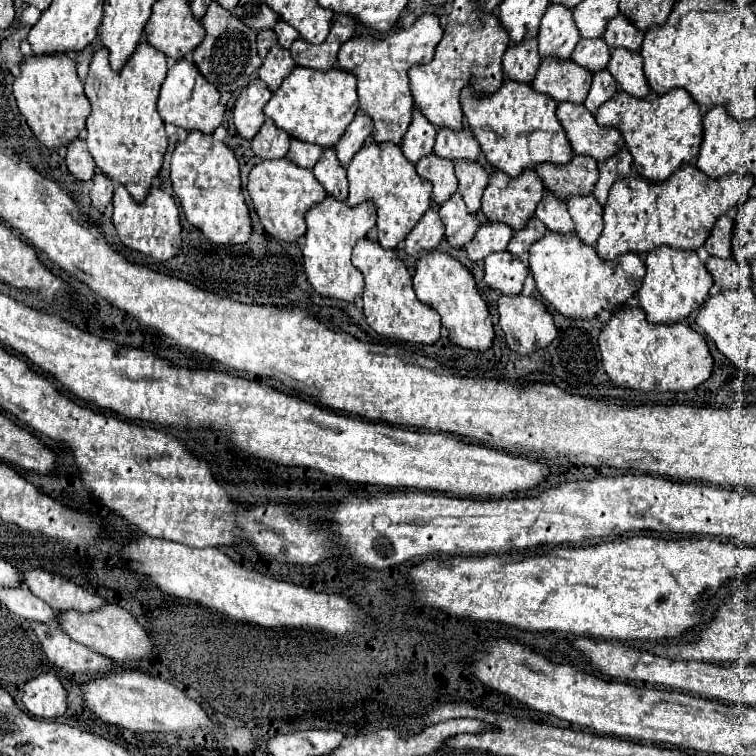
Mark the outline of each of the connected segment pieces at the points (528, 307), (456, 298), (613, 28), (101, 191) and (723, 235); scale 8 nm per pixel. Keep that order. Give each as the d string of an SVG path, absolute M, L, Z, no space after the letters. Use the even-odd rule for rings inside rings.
M500 295L498 299L498 313L500 313L500 327L506 335L506 343L512 351L518 355L528 355L540 347L548 347L552 339L556 337L556 327L552 313L546 309L546 305L536 299L534 295Z
M430 249L422 253L422 257L416 263L414 291L420 301L430 303L440 313L442 327L448 331L448 337L454 345L478 349L478 351L486 351L492 345L494 329L488 317L490 315L488 305L482 299L474 275L456 257L438 249Z
M618 13L604 33L604 41L610 47L626 47L630 51L638 51L644 39L644 31L640 31L624 13Z
M96 173L92 177L92 189L90 189L90 197L92 197L92 205L104 213L104 207L112 201L116 189L116 181L112 181L108 175L104 173Z
M720 215L710 237L704 247L710 255L730 257L732 255L732 235L734 235L734 219L730 215Z

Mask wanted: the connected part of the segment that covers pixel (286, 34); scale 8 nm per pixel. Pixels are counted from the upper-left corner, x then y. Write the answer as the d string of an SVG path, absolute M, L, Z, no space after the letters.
M282 19L274 25L274 31L278 35L278 45L286 47L286 49L292 45L294 39L298 39L298 31L294 31L294 27L290 23L284 23Z

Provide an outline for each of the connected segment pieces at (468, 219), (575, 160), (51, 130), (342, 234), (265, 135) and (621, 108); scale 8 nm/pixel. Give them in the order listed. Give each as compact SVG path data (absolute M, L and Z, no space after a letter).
M456 191L448 201L440 205L440 215L446 225L444 237L450 241L452 247L466 245L474 237L474 231L480 225L476 213L468 211L460 191Z
M574 155L566 165L540 163L536 173L548 191L554 191L560 199L570 195L588 195L598 181L598 163L590 155Z
M68 53L30 55L20 61L20 75L14 79L14 97L26 123L48 149L58 149L76 139L86 127L90 101L84 95L84 83L78 77L76 61Z
M326 197L324 201L316 203L306 213L306 235L302 241L302 257L304 257L304 269L312 283L312 287L332 299L344 299L354 301L356 295L364 291L364 277L362 273L352 265L352 249L360 237L364 237L376 223L376 205L368 199L356 207L350 207L344 201L338 201L336 197Z
M266 119L258 135L252 139L252 151L260 159L280 159L288 151L290 137L286 137L286 131L278 129L274 121Z
M670 89L664 95L648 95L648 97L632 97L626 91L616 91L618 95L614 95L614 99L608 99L606 103L600 105L600 109L596 111L596 121L600 125L614 125L616 129L622 131L622 137L626 141L626 149L632 153L634 157L634 171L650 181L664 181L668 179L680 165L684 163L694 163L698 157L698 149L700 149L700 141L702 141L702 109L700 105L692 99L690 93L686 93L686 89Z

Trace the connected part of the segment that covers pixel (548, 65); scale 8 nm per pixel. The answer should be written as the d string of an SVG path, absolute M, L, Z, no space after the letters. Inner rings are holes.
M542 57L534 75L532 87L540 93L552 95L554 101L584 103L592 83L592 73L586 67L578 67L572 59Z

